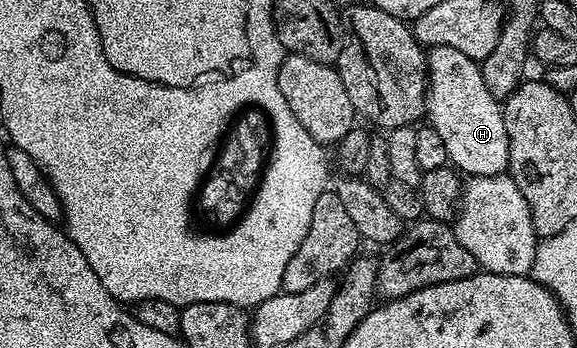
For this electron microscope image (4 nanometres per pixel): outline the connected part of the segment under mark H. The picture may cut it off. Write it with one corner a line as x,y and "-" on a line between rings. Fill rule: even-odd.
444,45
430,46
425,56
425,117
445,142
448,162
468,178
506,174
509,163
509,135
505,131
503,106
500,98
494,97
489,87
485,87
485,79
479,70
480,62

